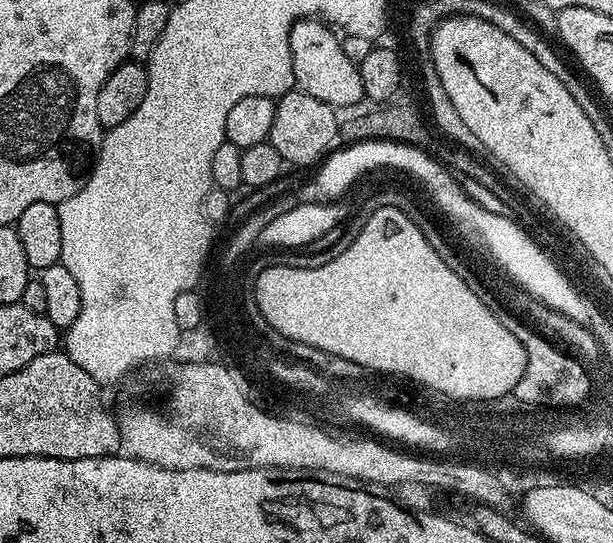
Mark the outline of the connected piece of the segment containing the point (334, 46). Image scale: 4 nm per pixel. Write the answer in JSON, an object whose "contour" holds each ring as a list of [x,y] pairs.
{"contour":[[[305,18],[294,23],[290,32],[290,56],[296,86],[314,96],[314,100],[341,108],[352,106],[364,98],[360,67],[343,52],[343,44],[333,27],[315,18]]]}

